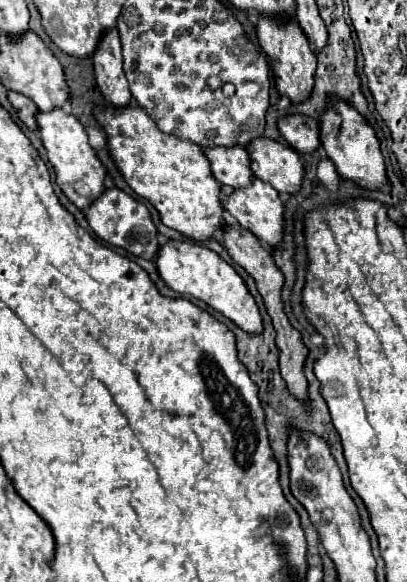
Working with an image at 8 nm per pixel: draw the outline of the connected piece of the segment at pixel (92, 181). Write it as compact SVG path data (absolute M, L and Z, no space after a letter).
M52 110L52 112L38 112L38 126L42 134L44 148L48 150L48 160L56 170L56 184L62 188L62 192L82 210L90 206L100 194L106 192L106 168L98 160L96 152L88 144L88 134L84 126L78 122L76 116L64 114L62 110Z

